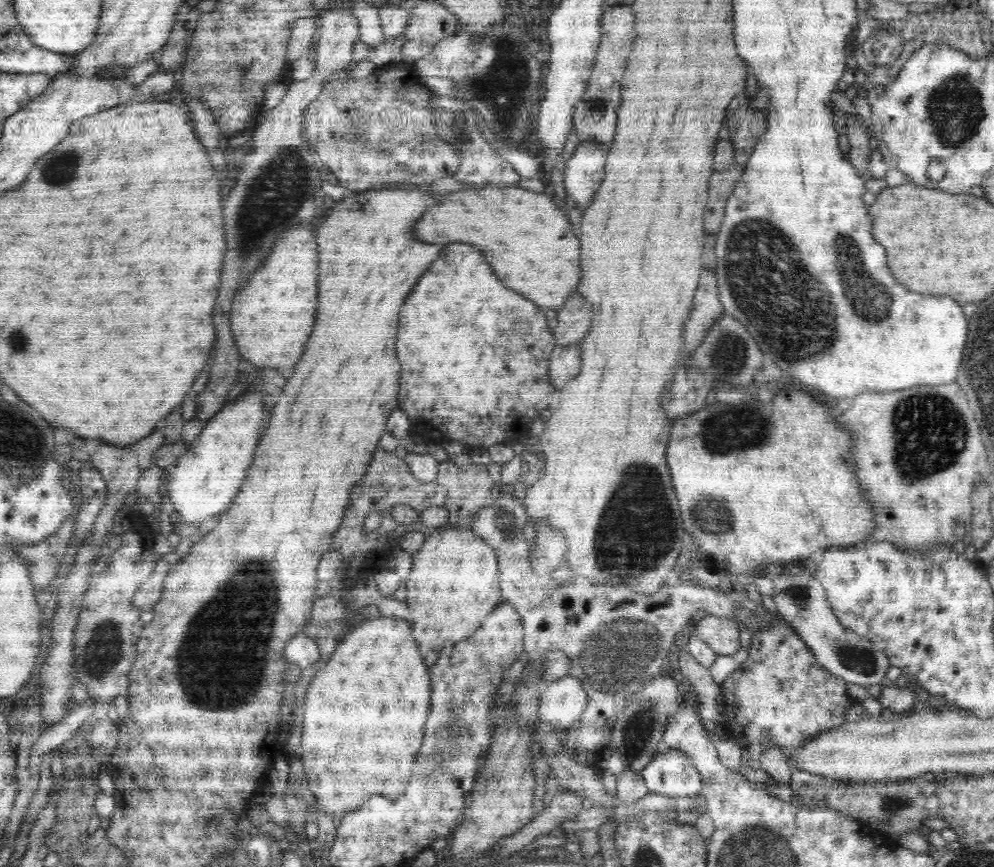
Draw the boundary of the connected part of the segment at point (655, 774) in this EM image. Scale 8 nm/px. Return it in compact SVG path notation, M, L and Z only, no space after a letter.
M663 749L641 770L639 770L648 792L668 797L696 796L702 790L702 776L687 754L674 749Z

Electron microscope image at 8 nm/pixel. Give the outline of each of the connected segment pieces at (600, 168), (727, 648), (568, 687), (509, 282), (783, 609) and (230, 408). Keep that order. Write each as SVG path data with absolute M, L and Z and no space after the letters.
M581 140L572 158L565 164L565 191L579 208L586 208L594 200L594 194L602 184L608 148L610 146Z
M707 614L695 622L694 634L706 641L716 656L734 656L740 645L740 625L728 618Z
M568 674L550 682L539 699L541 725L551 732L566 730L580 721L590 704L580 680Z
M490 184L466 192L444 194L434 208L428 208L424 212L422 222L416 222L414 236L420 242L430 242L430 244L468 242L478 246L484 252L486 262L496 270L498 278L508 288L514 288L516 292L524 294L542 309L551 308L558 312L572 296L580 280L580 242L572 230L572 224L564 218L564 214L552 200L555 200L555 197L549 195L547 191L536 193L517 185L498 188Z
M778 574L772 578L772 584L772 600L777 608L778 619L785 621L798 633L824 670L847 683L860 684L867 688L871 684L882 684L887 679L886 672L891 666L887 656L870 640L840 623L828 603L826 591L818 577L814 574Z
M254 388L246 390L205 420L200 435L188 444L185 453L170 468L172 479L167 484L167 490L176 522L198 528L204 521L214 520L230 508L232 498L240 490L246 470L254 460L258 434L268 416L264 393Z

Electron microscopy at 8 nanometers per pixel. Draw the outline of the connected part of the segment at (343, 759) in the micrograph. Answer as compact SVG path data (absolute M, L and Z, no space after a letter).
M379 617L364 620L353 628L336 646L336 650L330 656L330 659L318 671L310 675L310 682L307 688L308 696L306 698L306 706L304 706L304 722L302 722L302 764L308 786L314 792L315 800L312 806L317 810L324 812L334 819L338 819L338 814L346 814L350 810L356 810L358 806L362 806L370 796L374 794L384 794L386 798L396 798L402 792L406 792L412 770L414 770L414 756L418 754L420 746L422 746L422 736L424 736L424 724L426 724L426 716L428 716L428 708L431 701L431 682L429 675L429 667L424 663L423 651L410 640L412 632L408 622L404 620L392 620L389 617Z

